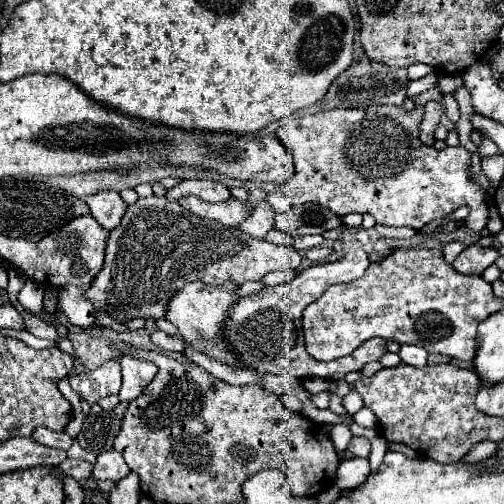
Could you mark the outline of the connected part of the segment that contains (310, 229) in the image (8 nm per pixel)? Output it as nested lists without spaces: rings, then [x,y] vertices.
[[[302,204],[294,206],[284,214],[274,216],[274,228],[286,232],[288,236],[304,236],[304,234],[322,234],[326,230],[334,230],[342,224],[342,220],[332,214],[324,206]]]

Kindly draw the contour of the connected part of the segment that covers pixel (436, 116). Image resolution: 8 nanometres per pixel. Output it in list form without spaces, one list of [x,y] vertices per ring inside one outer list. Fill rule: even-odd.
[[[430,101],[424,106],[424,118],[420,122],[420,140],[426,146],[434,144],[434,130],[440,123],[443,114],[442,107],[435,101]]]

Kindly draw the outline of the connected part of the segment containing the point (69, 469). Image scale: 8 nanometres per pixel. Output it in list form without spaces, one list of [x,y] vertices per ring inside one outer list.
[[[66,458],[66,460],[60,464],[60,470],[62,470],[66,476],[78,480],[80,484],[84,484],[84,482],[90,478],[92,468],[94,468],[94,466],[92,466],[90,462],[86,462],[86,460],[74,460],[74,458]]]

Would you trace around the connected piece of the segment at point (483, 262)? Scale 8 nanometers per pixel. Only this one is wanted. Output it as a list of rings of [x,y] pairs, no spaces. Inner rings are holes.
[[[472,244],[462,250],[452,266],[464,274],[482,274],[490,264],[496,262],[498,256],[500,254],[496,248],[482,248],[478,244]]]

